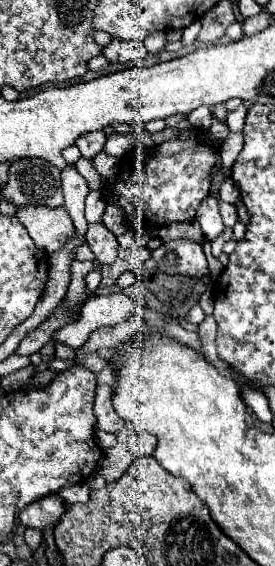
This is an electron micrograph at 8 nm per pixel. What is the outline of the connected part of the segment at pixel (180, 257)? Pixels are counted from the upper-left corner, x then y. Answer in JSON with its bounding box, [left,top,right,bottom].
[151,240,209,278]

